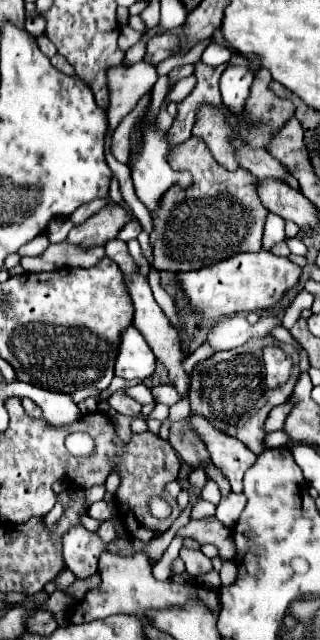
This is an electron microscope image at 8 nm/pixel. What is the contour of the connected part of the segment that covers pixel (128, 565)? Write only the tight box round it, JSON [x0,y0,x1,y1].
[69,540,221,624]

